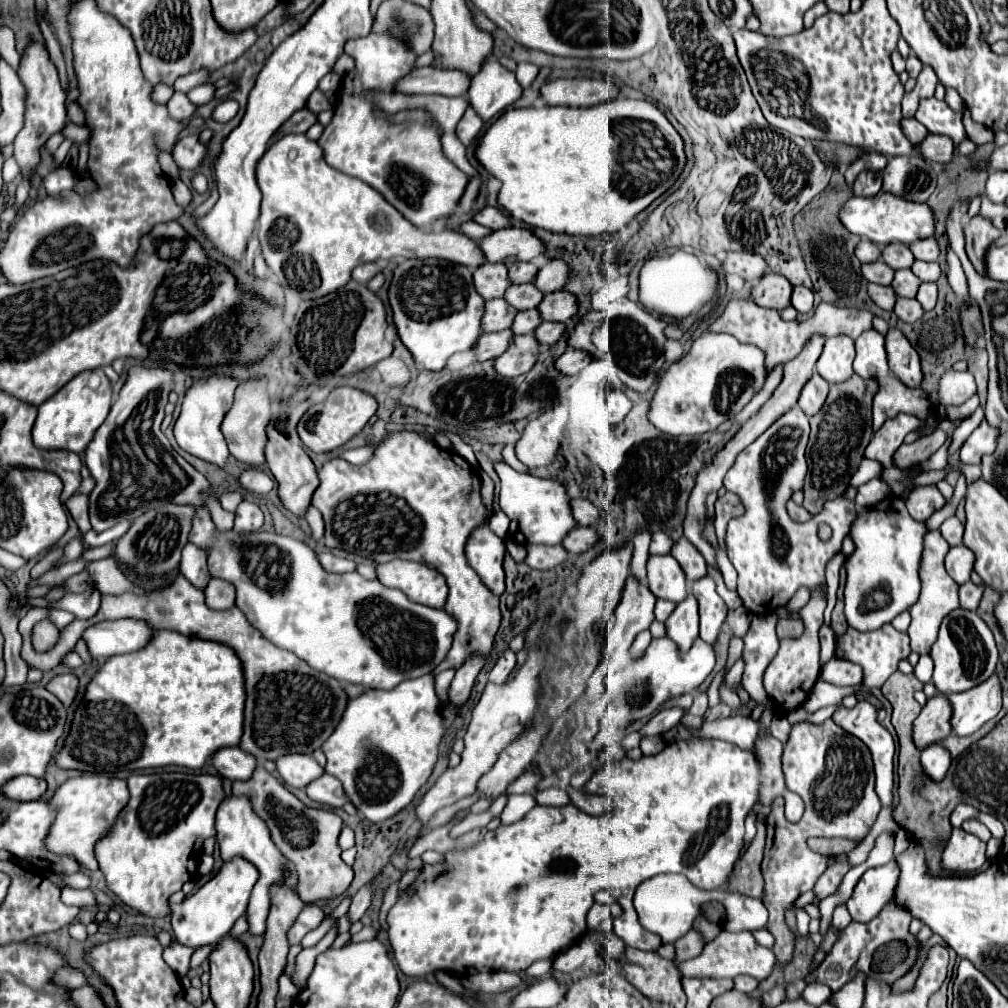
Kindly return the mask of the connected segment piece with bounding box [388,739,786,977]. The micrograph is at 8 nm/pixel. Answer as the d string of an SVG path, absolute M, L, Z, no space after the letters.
M688 739L688 741L674 741L668 743L660 753L640 757L640 759L620 759L612 761L604 769L592 775L592 779L584 785L584 791L590 795L604 795L610 799L612 807L606 815L602 817L592 817L576 809L572 803L564 807L540 807L536 805L524 819L512 823L512 825L500 825L496 831L488 831L484 839L472 847L460 849L460 851L446 851L444 861L435 865L424 864L418 873L418 879L414 885L410 885L410 891L402 891L398 895L398 901L394 907L388 911L388 939L394 951L394 959L400 967L402 973L414 975L414 977L424 977L430 971L450 971L450 973L466 973L466 971L524 971L528 969L534 961L540 959L550 959L554 961L558 953L566 951L572 943L576 943L584 933L586 933L586 913L594 903L594 893L600 889L606 889L622 907L622 915L614 919L614 933L618 937L626 939L626 945L636 947L643 951L656 951L660 945L660 937L652 935L650 931L644 931L644 927L638 921L638 915L632 907L632 897L636 887L660 873L682 873L688 877L688 881L702 891L706 889L722 889L728 885L730 873L734 869L736 859L740 857L742 849L742 837L744 837L744 819L746 813L754 803L760 805L770 805L778 795L784 795L786 785L784 785L784 773L780 767L780 753L772 753L772 739L756 739L756 745L752 751L740 749L738 745L726 743L726 741L714 741L714 739Z

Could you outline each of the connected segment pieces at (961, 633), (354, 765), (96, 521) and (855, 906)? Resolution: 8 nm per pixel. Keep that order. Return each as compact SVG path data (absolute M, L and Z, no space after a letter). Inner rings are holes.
M954 609L940 625L940 633L936 643L930 651L934 659L934 677L932 683L936 685L938 693L954 693L954 691L966 691L976 687L978 683L984 683L994 671L998 663L998 649L994 643L994 637L986 623L968 609Z
M432 675L416 677L400 683L390 691L374 691L368 689L356 699L348 701L344 715L340 717L340 727L330 735L328 743L324 743L322 751L326 755L324 771L334 775L342 785L350 799L350 803L372 823L386 821L404 809L418 789L428 781L436 761L438 761L438 743L444 735L442 727L442 711L434 693Z
M128 369L118 399L90 441L86 465L96 479L96 487L90 493L90 523L96 533L114 527L122 519L136 519L144 515L144 511L160 509L168 503L200 505L204 501L202 493L210 487L208 479L182 459L160 431L172 385L174 375L170 369Z
M896 861L868 869L858 885L854 887L852 897L846 901L846 909L852 915L852 921L866 923L878 915L878 911L892 899L900 869Z

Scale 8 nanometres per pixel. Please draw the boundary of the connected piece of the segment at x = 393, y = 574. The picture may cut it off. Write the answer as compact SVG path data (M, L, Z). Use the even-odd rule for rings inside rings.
M388 561L376 565L378 581L386 587L396 587L406 593L414 603L442 609L448 597L448 585L444 577L416 561Z

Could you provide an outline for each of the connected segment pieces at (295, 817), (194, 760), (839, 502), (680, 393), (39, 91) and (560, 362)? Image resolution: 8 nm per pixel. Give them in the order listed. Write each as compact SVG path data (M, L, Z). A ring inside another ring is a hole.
M260 763L248 781L232 783L234 795L248 795L254 811L266 821L274 845L280 853L294 863L298 873L298 893L306 903L320 899L342 897L354 879L354 871L340 859L338 835L342 831L342 819L326 809L310 809L296 799L276 777L272 777Z
M156 631L142 651L116 655L104 661L94 673L82 703L76 705L72 725L64 745L52 755L54 763L64 769L90 773L138 771L148 767L180 765L200 769L212 753L222 747L236 747L244 721L244 673L242 663L232 649L216 641L186 637L176 631Z
M792 407L738 455L724 477L724 487L740 495L746 507L742 517L728 523L726 553L738 571L738 595L744 607L754 615L784 607L802 585L810 591L826 585L826 563L842 551L842 541L856 517L854 499L846 499L846 495L827 501L822 511L806 523L796 523L788 517L786 501L796 489L802 489L808 471L804 457L808 433L808 417L800 407ZM818 523L828 523L832 527L834 533L830 541L818 539Z
M704 333L698 339L694 339L690 351L680 361L672 363L660 377L658 389L650 401L646 417L658 431L666 435L702 435L714 431L720 423L740 413L742 407L762 389L764 381L766 381L764 353L758 347L740 343L736 337L728 333Z
M32 43L26 49L26 53L22 55L18 75L28 91L26 121L24 121L24 127L14 141L14 159L18 161L20 169L22 169L22 183L16 189L16 205L22 205L28 199L28 191L32 187L32 175L36 173L36 167L40 165L40 149L54 133L62 131L66 125L66 93L60 87L56 67L50 61L46 47L40 43Z
M568 347L554 363L554 367L562 373L562 375L576 375L580 373L588 363L592 361L592 357L586 351L578 351Z

